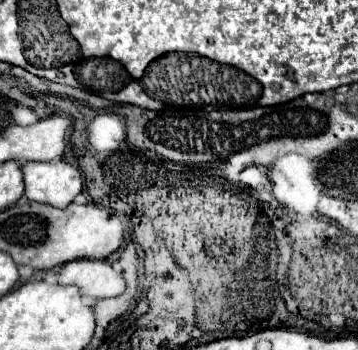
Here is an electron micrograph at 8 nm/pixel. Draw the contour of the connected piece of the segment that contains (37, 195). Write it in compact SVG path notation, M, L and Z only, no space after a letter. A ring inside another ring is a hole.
M63 160L27 162L21 166L25 196L33 202L65 208L83 188L83 176L77 166Z

